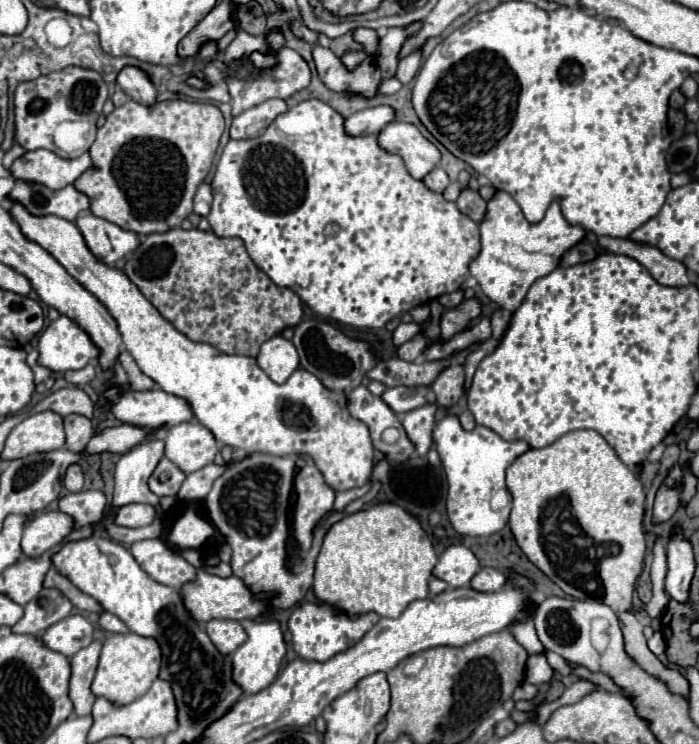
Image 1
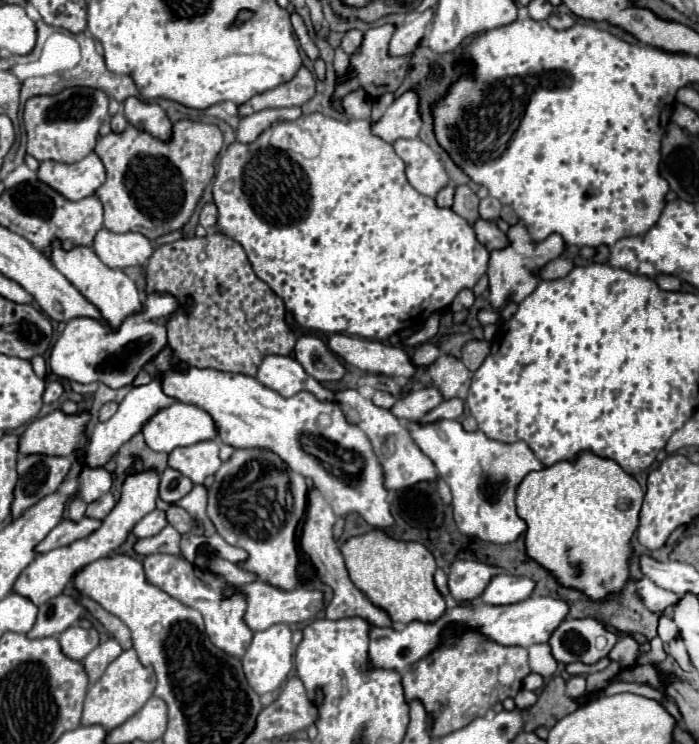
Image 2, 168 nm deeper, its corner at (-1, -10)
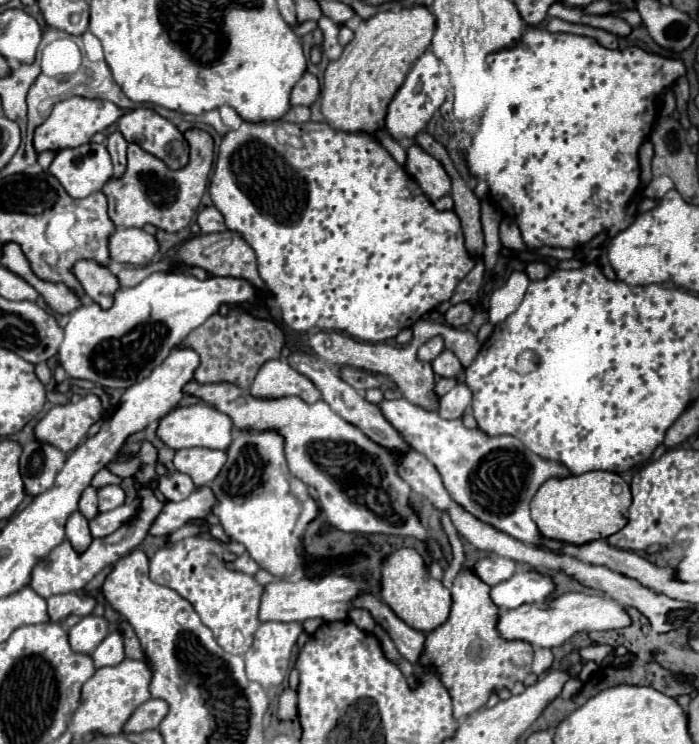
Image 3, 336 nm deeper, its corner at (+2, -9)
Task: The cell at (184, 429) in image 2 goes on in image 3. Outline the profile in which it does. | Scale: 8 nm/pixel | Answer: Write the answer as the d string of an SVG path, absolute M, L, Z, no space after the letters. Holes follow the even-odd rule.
M197 403L189 407L179 407L171 413L167 413L161 419L161 425L157 429L157 435L165 445L171 449L185 449L185 447L205 447L205 449L219 449L227 451L231 441L233 441L233 421L229 415L221 413L219 409L207 405L207 403Z

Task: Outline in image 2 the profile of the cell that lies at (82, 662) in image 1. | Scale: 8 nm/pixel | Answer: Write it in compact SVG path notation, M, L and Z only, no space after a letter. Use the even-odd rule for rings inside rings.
M114 638L98 644L98 646L82 660L82 666L84 666L86 674L88 674L88 682L94 684L94 682L104 674L106 666L108 666L116 656L120 656L120 652L122 652L122 648L120 648L120 644L118 644Z

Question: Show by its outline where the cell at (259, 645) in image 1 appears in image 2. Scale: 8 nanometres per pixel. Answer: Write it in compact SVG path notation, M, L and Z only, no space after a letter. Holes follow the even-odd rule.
M274 624L268 630L254 632L252 644L248 646L242 658L242 666L244 666L244 674L246 674L250 688L258 696L278 690L292 670L292 632L290 628L286 624Z

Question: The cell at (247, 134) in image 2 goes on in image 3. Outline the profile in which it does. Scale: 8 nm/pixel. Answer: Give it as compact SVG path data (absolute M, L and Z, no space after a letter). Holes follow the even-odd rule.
M293 107L293 109L283 117L283 121L291 121L291 123L305 123L305 121L309 121L309 117L311 117L309 107Z

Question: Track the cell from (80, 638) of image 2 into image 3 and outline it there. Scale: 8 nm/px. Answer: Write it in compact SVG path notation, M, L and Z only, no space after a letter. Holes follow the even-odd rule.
M87 615L75 627L69 629L69 643L71 649L77 653L93 653L95 647L107 635L107 619Z

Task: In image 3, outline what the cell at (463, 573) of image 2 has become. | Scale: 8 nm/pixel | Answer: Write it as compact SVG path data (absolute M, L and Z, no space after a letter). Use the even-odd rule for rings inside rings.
M491 555L491 557L485 557L485 559L479 559L475 561L475 573L489 585L497 585L497 583L503 583L507 581L509 577L515 575L517 571L517 563L511 561L511 559L505 559L505 557L499 557L499 555Z

